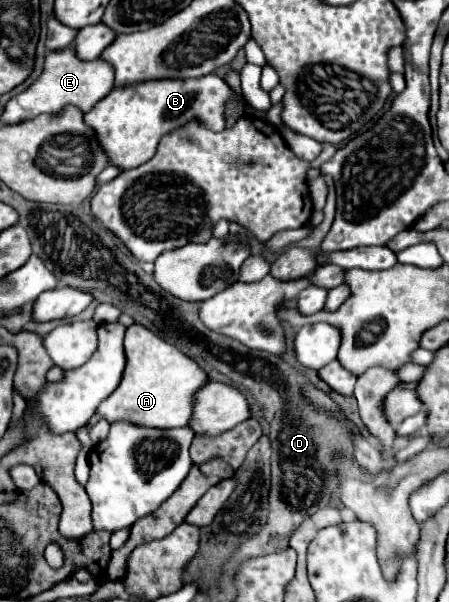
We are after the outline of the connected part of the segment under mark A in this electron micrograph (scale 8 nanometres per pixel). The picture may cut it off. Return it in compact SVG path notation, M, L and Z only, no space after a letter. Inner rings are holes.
M140 324L126 330L124 348L128 356L124 380L120 382L120 388L100 404L98 412L108 422L132 420L136 424L148 424L150 428L186 426L194 412L194 396L204 384L208 384L208 374L198 366L198 362Z

